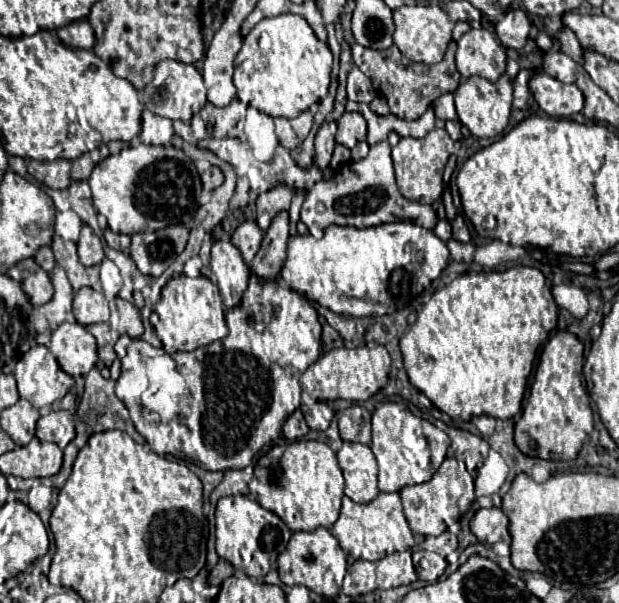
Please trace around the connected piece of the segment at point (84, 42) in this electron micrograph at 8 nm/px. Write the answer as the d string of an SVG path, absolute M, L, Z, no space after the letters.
M79 20L79 22L71 22L63 28L57 30L57 36L61 38L63 44L71 46L71 48L85 48L91 50L95 44L95 34L91 30L91 24L87 20Z

